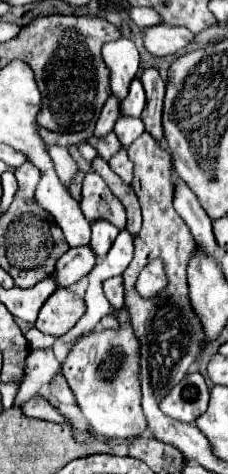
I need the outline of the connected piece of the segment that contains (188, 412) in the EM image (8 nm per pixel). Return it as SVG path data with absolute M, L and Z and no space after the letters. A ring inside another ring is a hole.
M199 372L187 374L163 400L161 410L179 422L195 422L209 402L209 388Z

